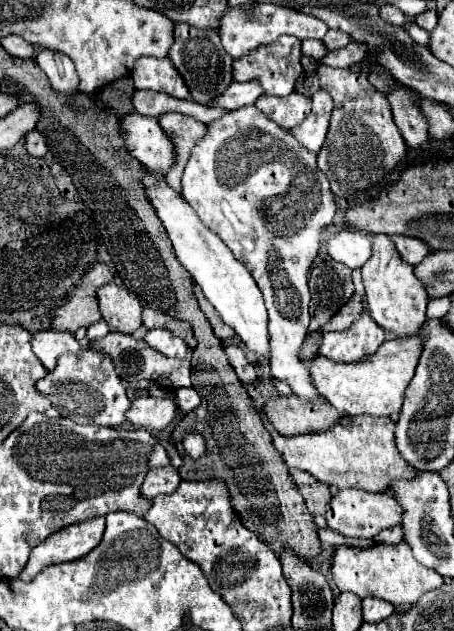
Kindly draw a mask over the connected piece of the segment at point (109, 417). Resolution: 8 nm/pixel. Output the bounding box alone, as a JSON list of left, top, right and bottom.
[36,346,130,428]

